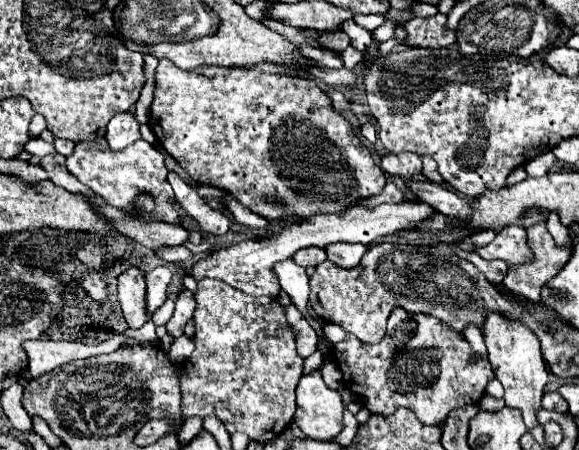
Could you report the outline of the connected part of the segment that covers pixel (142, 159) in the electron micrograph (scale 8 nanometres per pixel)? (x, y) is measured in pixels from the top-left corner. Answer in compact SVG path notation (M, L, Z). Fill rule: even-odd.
M98 137L98 141L80 141L74 147L74 153L66 159L66 167L80 183L90 187L112 207L132 209L136 195L140 191L146 191L146 193L154 195L154 199L158 201L158 209L152 215L144 213L144 217L162 219L168 223L180 223L178 213L168 205L174 199L174 191L166 179L168 169L164 165L164 157L154 145L146 143L144 139L138 139L134 145L122 149L122 151L108 149L104 137Z

